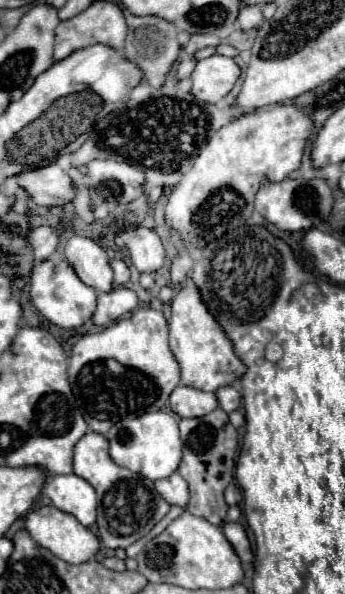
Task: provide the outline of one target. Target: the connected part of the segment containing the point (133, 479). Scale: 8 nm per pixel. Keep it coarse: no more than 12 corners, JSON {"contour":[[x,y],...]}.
{"contour":[[104,434],[74,448],[98,494],[98,534],[128,548],[170,510],[154,482],[118,466]]}

